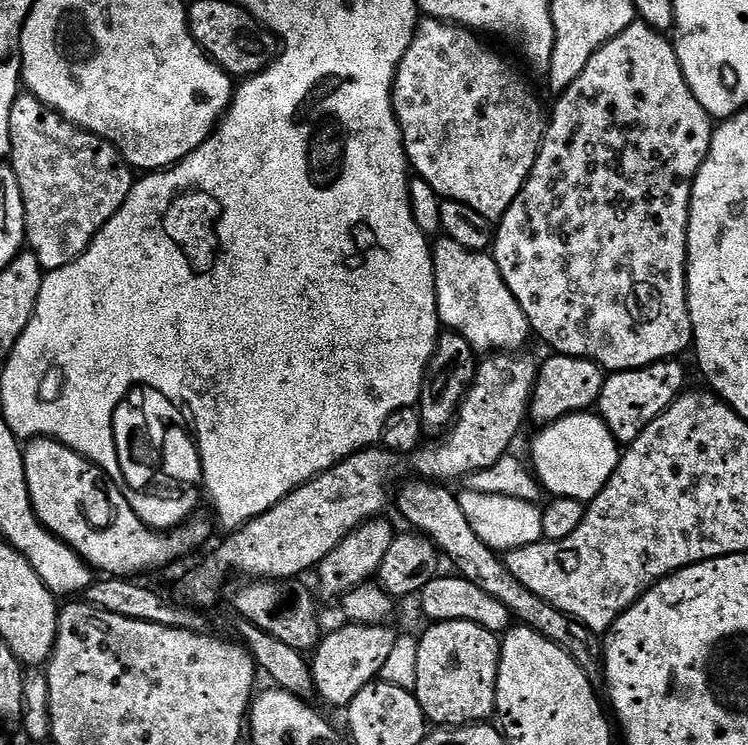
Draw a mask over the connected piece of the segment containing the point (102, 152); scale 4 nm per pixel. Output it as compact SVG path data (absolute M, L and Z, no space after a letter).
M31 94L17 96L10 110L10 166L18 178L24 203L24 235L27 247L38 258L45 273L74 262L90 246L90 242L118 214L122 202L134 183L134 169L124 161L120 151L109 140L72 124L59 114L46 114L44 103Z

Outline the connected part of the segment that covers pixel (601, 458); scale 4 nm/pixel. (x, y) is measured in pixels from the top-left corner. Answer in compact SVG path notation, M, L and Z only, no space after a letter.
M591 411L574 412L541 427L532 444L530 468L540 487L552 498L589 501L610 482L622 455L621 445L610 434L606 422Z

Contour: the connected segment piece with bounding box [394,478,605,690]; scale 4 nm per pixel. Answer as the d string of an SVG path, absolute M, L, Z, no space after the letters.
M412 478L409 484L401 483L399 485L400 493L395 493L394 508L404 515L404 520L408 524L413 524L417 533L423 534L436 545L441 553L448 555L448 560L453 564L455 571L464 580L474 582L478 590L490 594L490 598L498 598L502 606L512 616L513 621L519 622L523 627L532 628L542 638L554 642L586 674L586 678L592 684L592 687L600 690L605 687L604 682L604 642L599 632L592 632L582 622L578 622L573 616L568 616L562 610L550 606L538 594L530 594L514 574L504 564L503 559L498 552L492 549L474 532L470 522L462 512L462 506L459 505L459 498L455 491L451 492L451 487L439 486L434 482L427 482L419 478Z

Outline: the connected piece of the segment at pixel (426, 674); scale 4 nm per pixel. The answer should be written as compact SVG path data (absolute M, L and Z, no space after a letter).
M453 620L432 622L427 627L418 636L418 678L414 689L425 721L432 723L433 720L436 726L463 726L487 721L496 711L501 645L497 633L487 632L474 622Z

